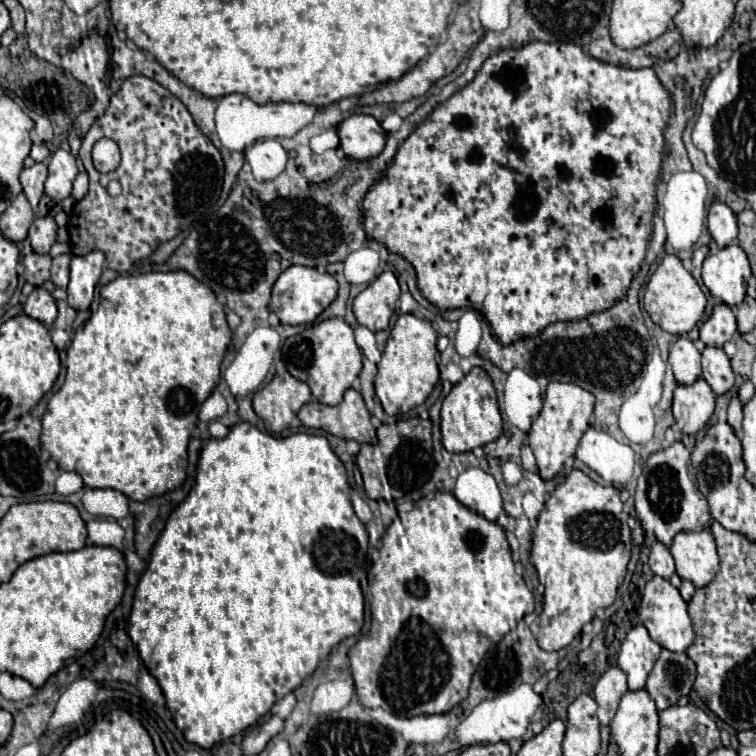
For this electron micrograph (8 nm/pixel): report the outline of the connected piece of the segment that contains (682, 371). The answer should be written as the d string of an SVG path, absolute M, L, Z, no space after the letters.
M679 336L679 340L671 346L669 364L673 368L677 384L689 386L701 378L701 354L685 336Z

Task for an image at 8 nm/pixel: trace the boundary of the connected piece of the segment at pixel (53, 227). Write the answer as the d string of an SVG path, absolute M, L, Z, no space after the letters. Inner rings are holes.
M43 216L43 218L35 218L31 228L29 228L29 240L31 240L31 248L39 254L49 254L51 246L57 240L57 224L51 216Z

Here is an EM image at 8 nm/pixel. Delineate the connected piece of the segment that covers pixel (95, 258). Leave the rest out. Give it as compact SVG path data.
M95 250L85 256L73 256L71 278L67 286L67 304L75 310L87 310L93 300L95 284L99 282L105 264L103 252Z

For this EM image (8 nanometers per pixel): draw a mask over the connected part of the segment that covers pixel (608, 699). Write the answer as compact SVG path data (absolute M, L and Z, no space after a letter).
M613 666L599 678L599 682L595 684L595 690L593 690L595 702L599 704L597 718L599 718L601 726L607 726L613 720L623 692L627 692L627 678L617 666Z

